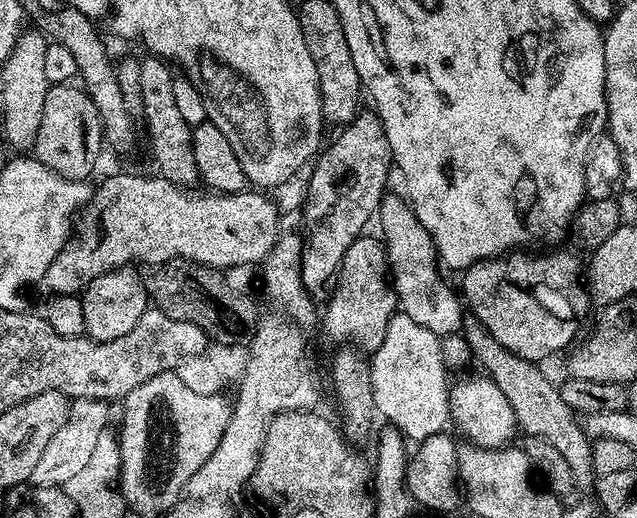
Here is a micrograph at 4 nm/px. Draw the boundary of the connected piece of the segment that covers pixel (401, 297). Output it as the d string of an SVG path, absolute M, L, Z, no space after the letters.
M392 192L385 193L377 208L376 220L380 222L380 236L399 311L441 338L457 335L463 329L463 303L438 274L440 263L436 244L429 231L418 222L407 199Z

